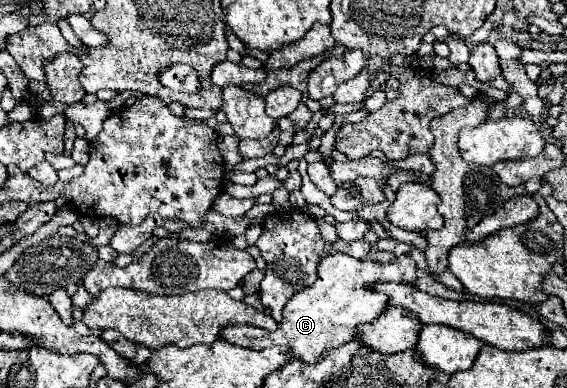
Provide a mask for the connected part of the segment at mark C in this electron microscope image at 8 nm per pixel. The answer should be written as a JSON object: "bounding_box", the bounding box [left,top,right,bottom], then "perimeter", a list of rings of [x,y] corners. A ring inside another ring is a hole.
{"bounding_box":[221,254,417,362],"perimeter":[[[331,254],[323,256],[317,268],[317,280],[309,288],[297,292],[283,310],[283,320],[275,332],[261,330],[257,326],[229,326],[221,332],[221,336],[237,346],[245,348],[263,348],[263,346],[287,346],[295,358],[303,362],[315,362],[321,358],[321,352],[329,348],[337,348],[345,342],[357,338],[359,326],[375,320],[387,308],[387,296],[383,292],[371,290],[377,282],[401,282],[401,284],[415,284],[417,280],[417,266],[409,254],[395,258],[393,262],[379,264],[371,258],[351,258],[347,254]]]}

